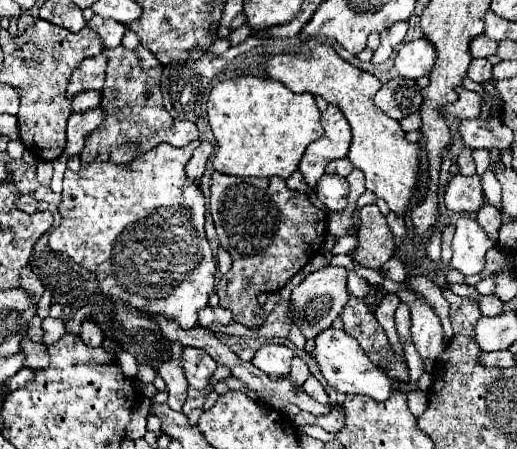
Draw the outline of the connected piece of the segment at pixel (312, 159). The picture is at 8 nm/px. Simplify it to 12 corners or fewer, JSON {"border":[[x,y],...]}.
{"border":[[337,106],[321,112],[323,136],[307,146],[299,172],[311,188],[325,164],[345,158],[351,128]]}

